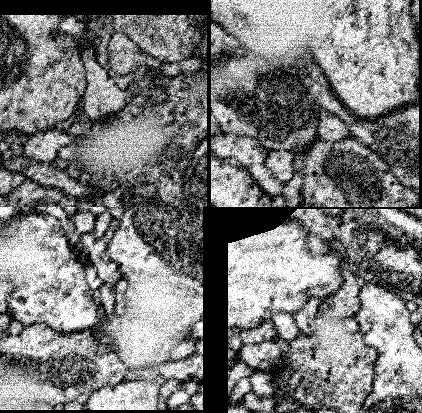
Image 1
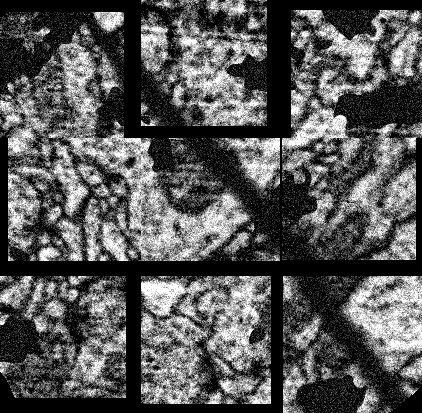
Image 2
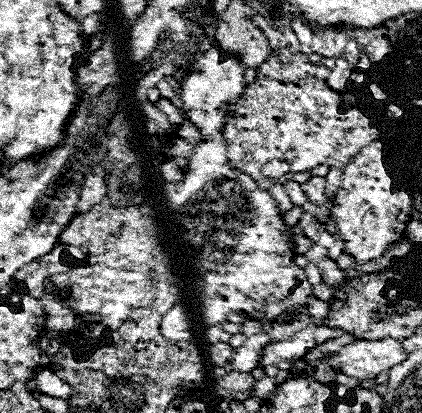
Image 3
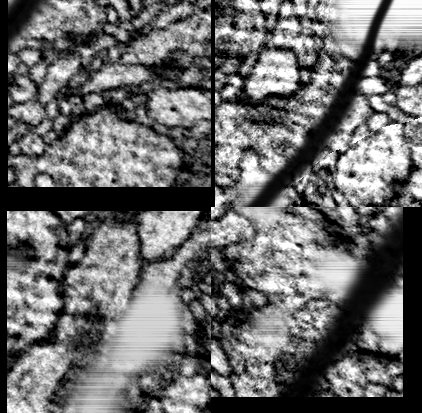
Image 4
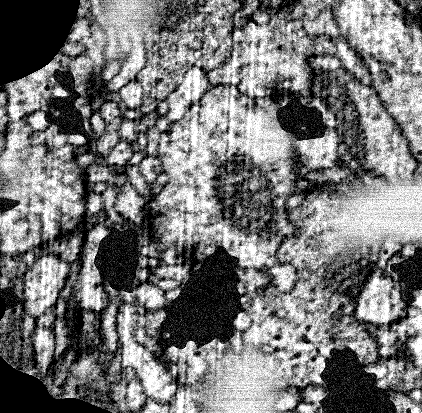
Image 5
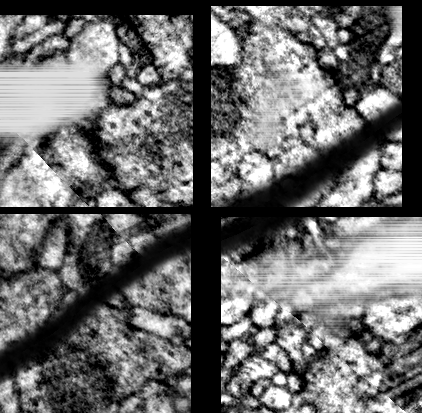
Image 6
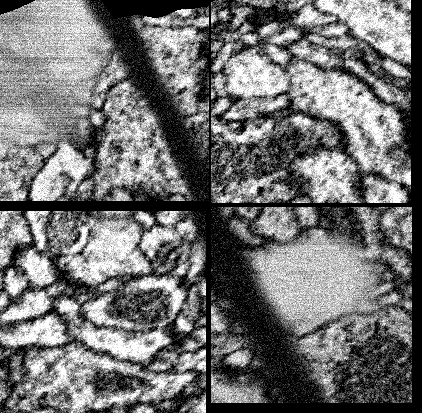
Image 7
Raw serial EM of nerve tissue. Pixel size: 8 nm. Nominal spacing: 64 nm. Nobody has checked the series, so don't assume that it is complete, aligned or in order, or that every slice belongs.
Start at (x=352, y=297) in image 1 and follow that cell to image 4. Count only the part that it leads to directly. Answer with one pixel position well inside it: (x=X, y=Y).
(x=288, y=36)

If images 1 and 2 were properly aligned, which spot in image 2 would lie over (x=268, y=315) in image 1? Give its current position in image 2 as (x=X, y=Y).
(x=299, y=28)

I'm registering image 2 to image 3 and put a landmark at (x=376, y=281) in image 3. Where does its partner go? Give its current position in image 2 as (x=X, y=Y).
(x=89, y=100)

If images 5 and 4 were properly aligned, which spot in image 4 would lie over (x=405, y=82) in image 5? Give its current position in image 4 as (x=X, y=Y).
(x=76, y=351)

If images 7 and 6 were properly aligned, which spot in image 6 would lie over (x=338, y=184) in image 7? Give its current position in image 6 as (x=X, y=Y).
(x=80, y=222)

